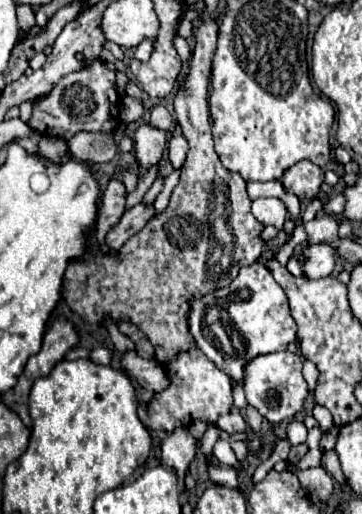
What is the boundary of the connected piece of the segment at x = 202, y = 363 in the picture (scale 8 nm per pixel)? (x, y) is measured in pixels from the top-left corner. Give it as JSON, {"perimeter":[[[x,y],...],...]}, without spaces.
{"perimeter":[[[195,346],[187,352],[179,352],[177,360],[169,360],[167,364],[163,364],[163,370],[169,380],[169,386],[155,394],[151,402],[141,402],[137,410],[145,428],[171,434],[175,426],[187,426],[195,420],[215,424],[221,414],[227,414],[231,410],[231,378],[223,374],[211,360],[203,358],[203,352],[197,352]]]}

